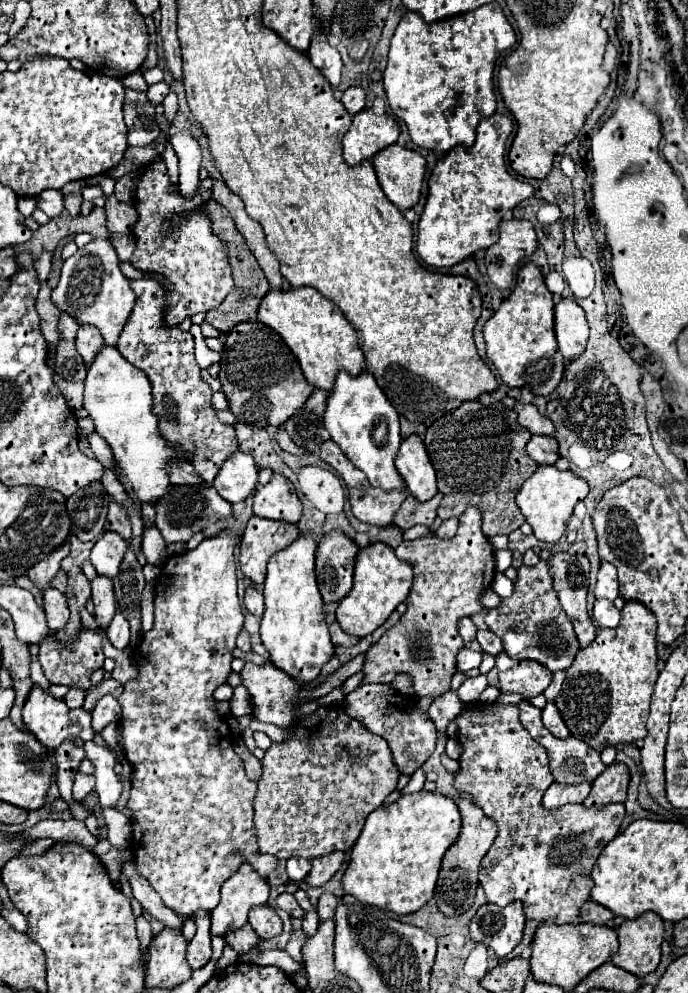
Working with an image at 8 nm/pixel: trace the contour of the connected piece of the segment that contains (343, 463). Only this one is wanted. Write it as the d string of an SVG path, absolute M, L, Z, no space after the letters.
M328 439L328 441L324 441L324 443L320 445L320 457L322 457L322 461L326 461L328 465L332 465L332 467L342 475L342 479L344 479L344 483L346 483L346 487L348 487L352 513L354 513L354 517L356 517L358 521L362 521L362 523L372 523L372 525L378 525L378 527L388 527L388 525L392 525L396 511L400 509L402 501L406 499L406 493L404 493L404 491L398 491L398 489L396 489L396 491L382 491L382 489L370 487L370 483L368 483L368 479L364 477L364 473L362 473L360 469L356 469L356 467L344 457L342 449L340 449L332 439Z

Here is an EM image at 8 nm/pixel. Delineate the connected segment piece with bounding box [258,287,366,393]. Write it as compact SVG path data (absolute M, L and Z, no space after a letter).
M312 287L268 291L260 303L258 321L272 327L286 341L286 345L298 357L306 381L316 389L332 393L336 373L342 369L350 375L360 375L364 371L366 359L358 349L356 331L344 319L342 311Z

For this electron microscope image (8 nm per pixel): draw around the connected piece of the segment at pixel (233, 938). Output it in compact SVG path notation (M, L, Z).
M246 923L242 929L238 931L232 931L226 935L226 943L238 953L238 955L244 955L252 949L258 949L258 941L260 937L254 933L254 929Z

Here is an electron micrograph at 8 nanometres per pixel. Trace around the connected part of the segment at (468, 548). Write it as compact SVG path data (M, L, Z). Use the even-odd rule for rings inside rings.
M468 509L460 517L458 533L452 539L438 539L436 535L420 537L414 541L402 541L396 547L396 555L402 561L412 563L414 569L414 585L406 597L406 613L400 617L400 621L390 627L366 653L366 663L364 663L364 683L390 683L394 673L408 673L412 675L414 681L414 691L416 695L440 695L450 689L450 677L456 671L456 653L464 645L462 637L458 633L458 619L476 615L484 609L480 603L482 593L492 587L494 573L496 573L496 561L494 561L494 549L484 537L480 529L480 511L478 509Z

